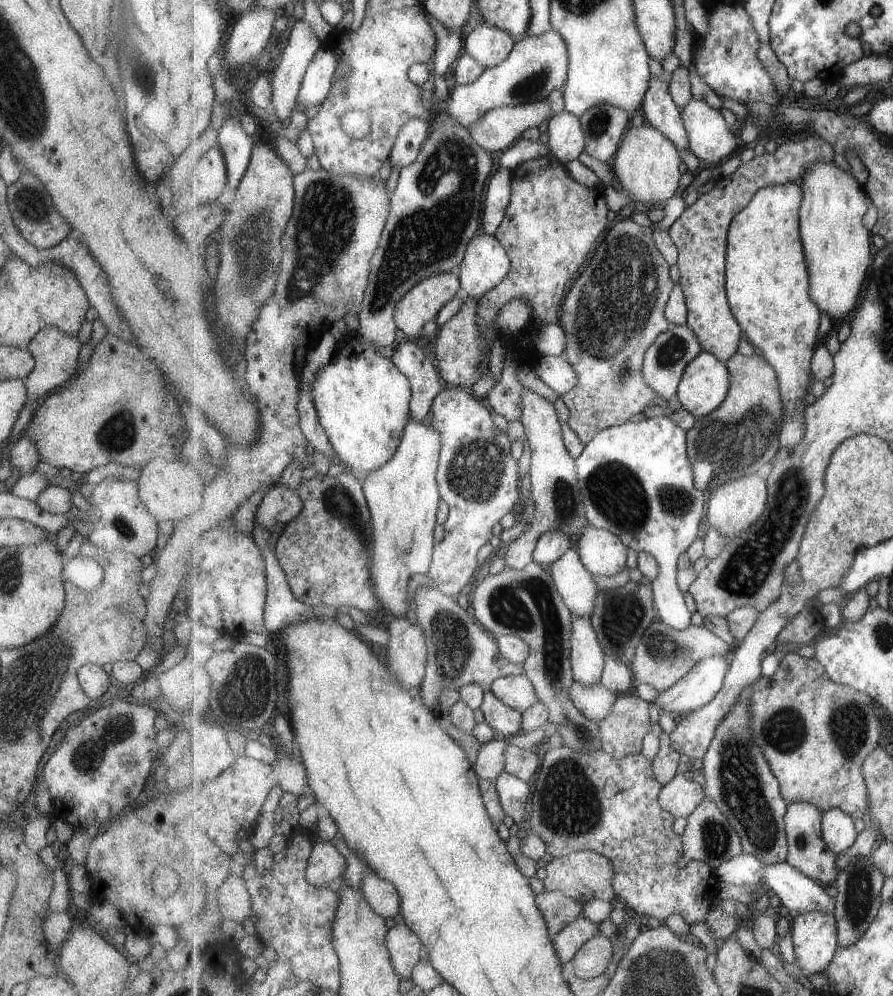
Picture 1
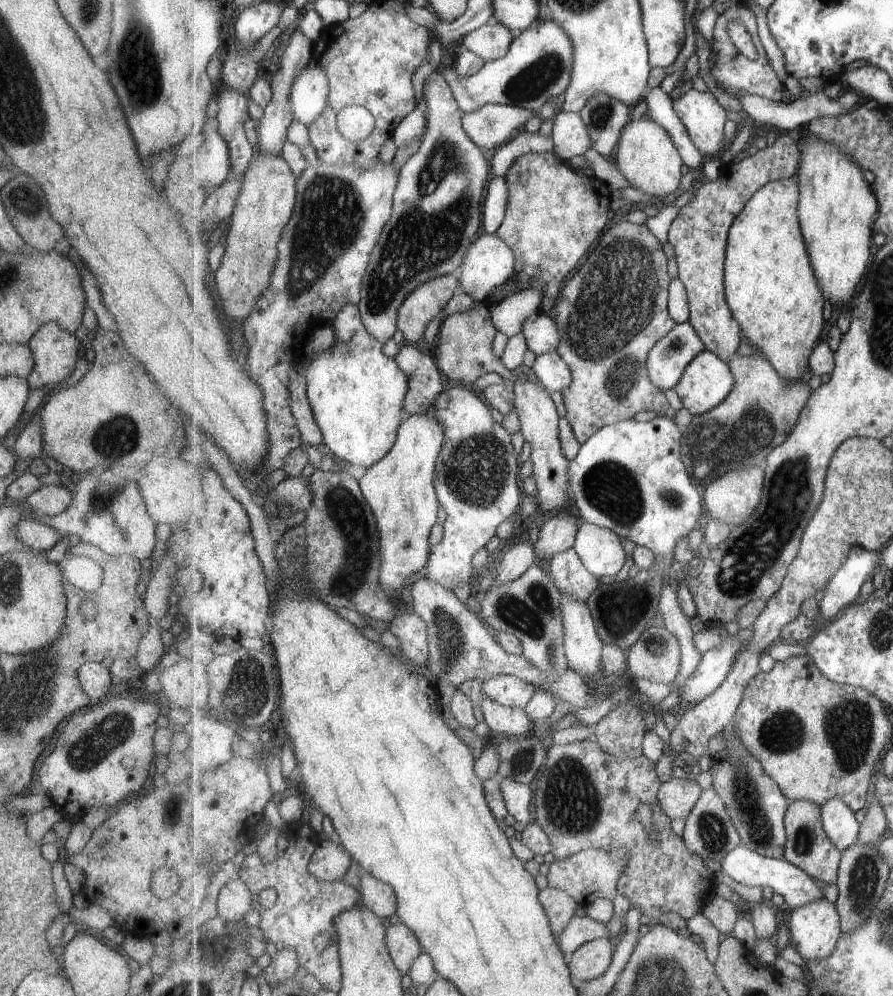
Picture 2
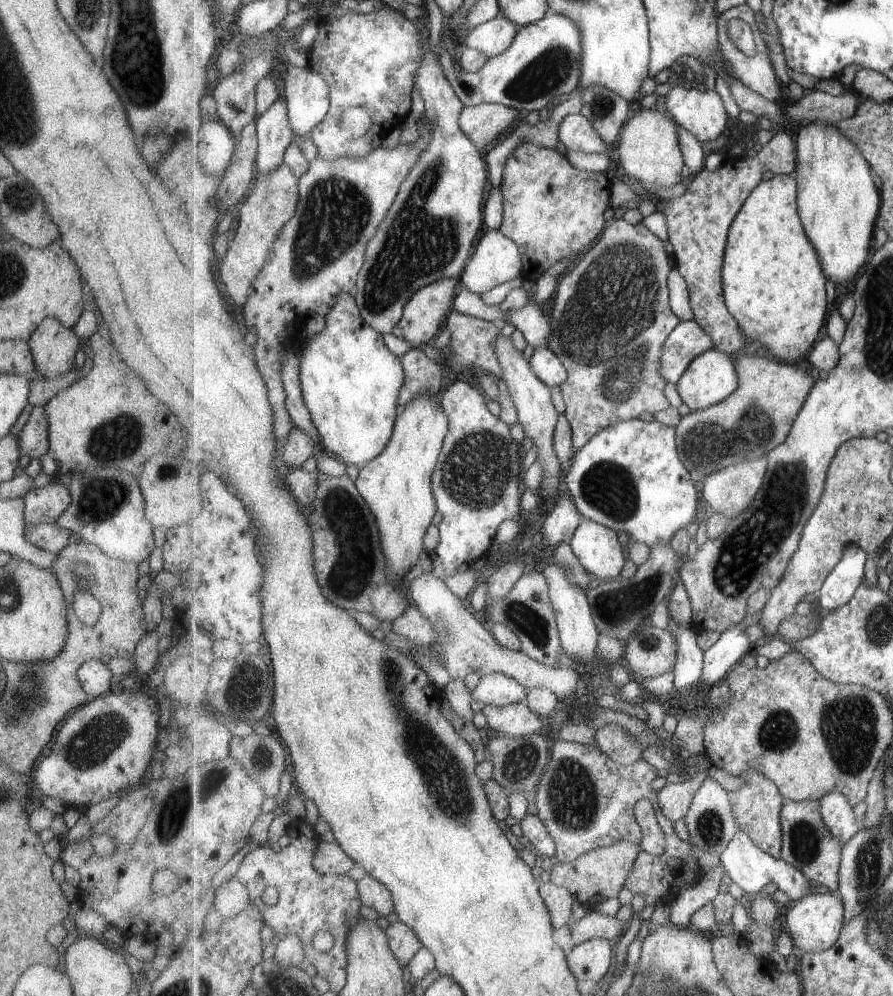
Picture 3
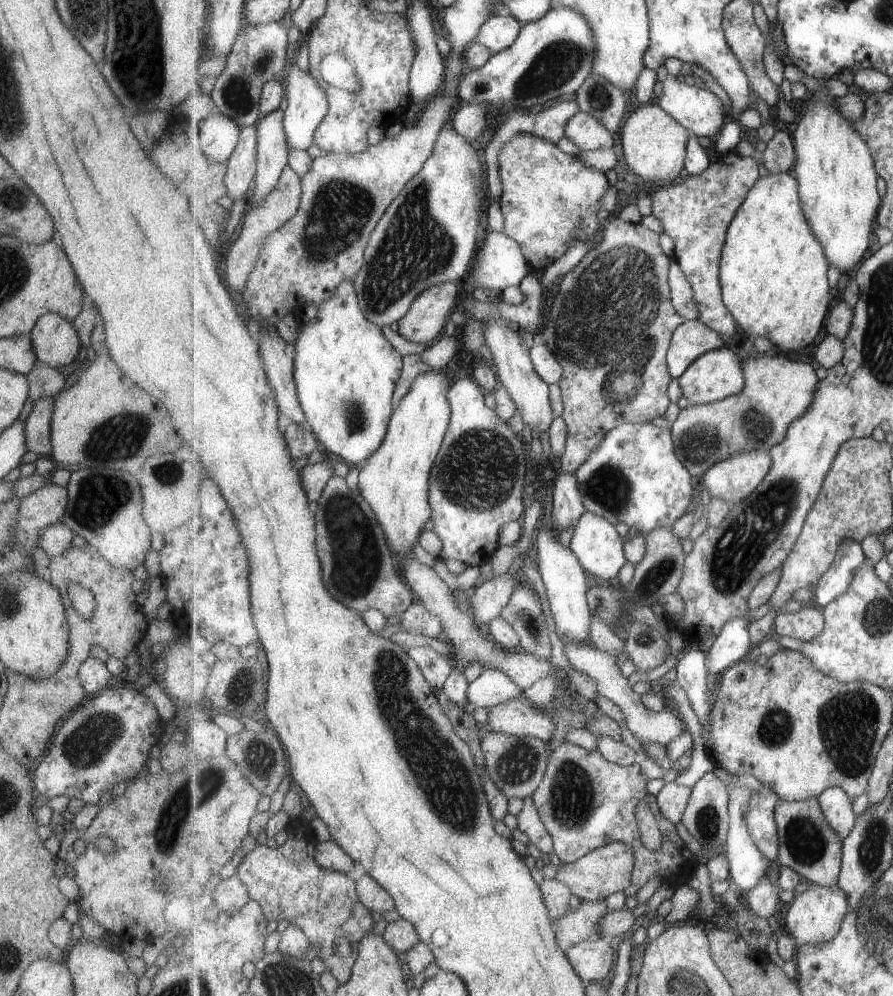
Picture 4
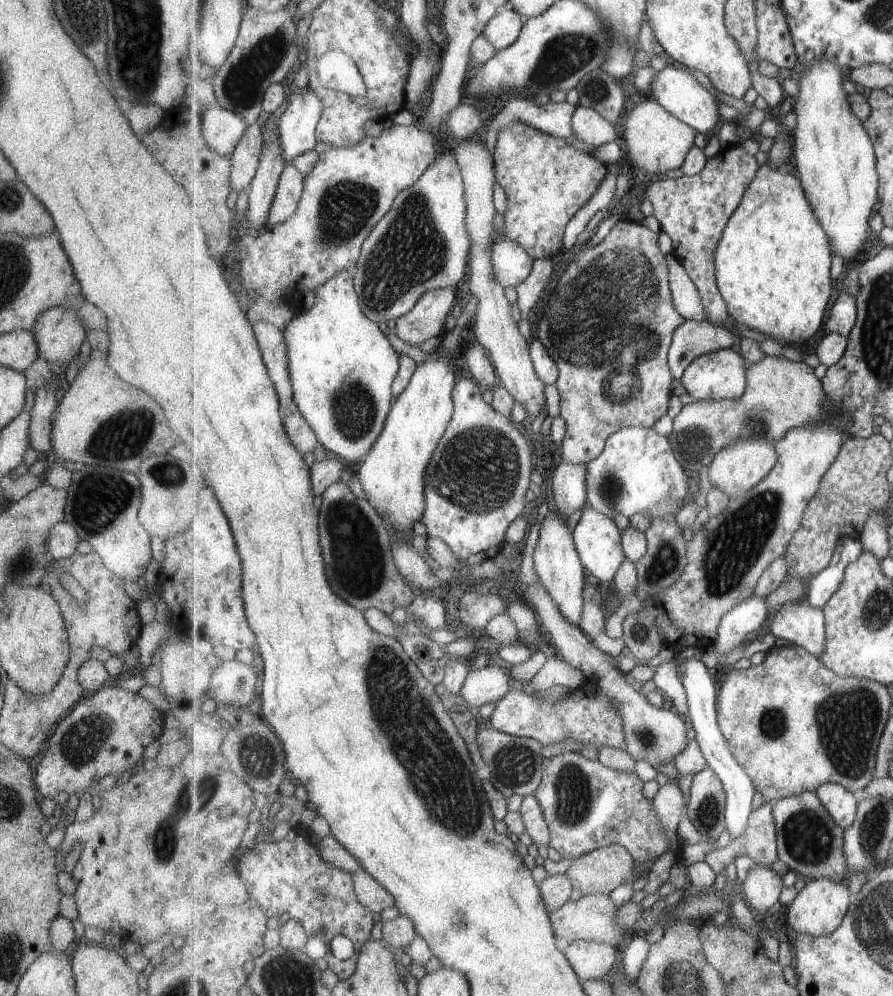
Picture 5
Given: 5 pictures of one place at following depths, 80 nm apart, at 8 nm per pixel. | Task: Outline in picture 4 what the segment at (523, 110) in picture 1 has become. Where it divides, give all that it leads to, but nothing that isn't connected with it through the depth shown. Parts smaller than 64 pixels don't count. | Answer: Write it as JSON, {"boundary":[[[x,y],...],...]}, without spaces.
{"boundary":[[[462,103],[451,116],[451,124],[456,131],[461,133],[472,144],[476,144],[477,138],[487,128],[487,106]]]}

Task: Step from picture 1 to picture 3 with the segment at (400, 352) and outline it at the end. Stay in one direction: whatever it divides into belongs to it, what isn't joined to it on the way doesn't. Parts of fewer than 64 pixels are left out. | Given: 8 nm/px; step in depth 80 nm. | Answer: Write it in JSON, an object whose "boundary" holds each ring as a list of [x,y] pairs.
{"boundary":[[[421,348],[408,350],[402,357],[406,381],[400,392],[399,409],[405,409],[422,389],[432,389],[441,374],[441,366],[437,361],[432,361]]]}

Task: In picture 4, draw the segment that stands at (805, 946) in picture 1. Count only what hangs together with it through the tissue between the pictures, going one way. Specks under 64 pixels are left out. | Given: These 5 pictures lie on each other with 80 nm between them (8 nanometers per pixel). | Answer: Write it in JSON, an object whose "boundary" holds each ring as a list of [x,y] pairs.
{"boundary":[[[810,884],[810,887],[794,899],[786,914],[786,926],[799,946],[805,943],[831,942],[840,933],[850,904],[848,894],[841,888],[833,890],[831,887]]]}

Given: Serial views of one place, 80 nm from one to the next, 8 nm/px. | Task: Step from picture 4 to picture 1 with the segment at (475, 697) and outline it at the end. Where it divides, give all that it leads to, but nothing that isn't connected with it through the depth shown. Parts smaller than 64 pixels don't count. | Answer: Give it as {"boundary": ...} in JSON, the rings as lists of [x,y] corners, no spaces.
{"boundary":[[[525,674],[498,678],[489,687],[505,704],[525,712],[538,701],[536,686]]]}

